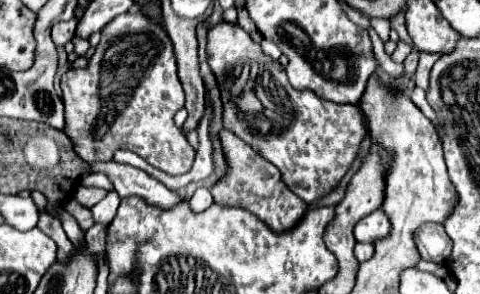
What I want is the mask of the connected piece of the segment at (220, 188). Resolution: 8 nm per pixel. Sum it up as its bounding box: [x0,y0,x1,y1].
[210,130,308,234]

